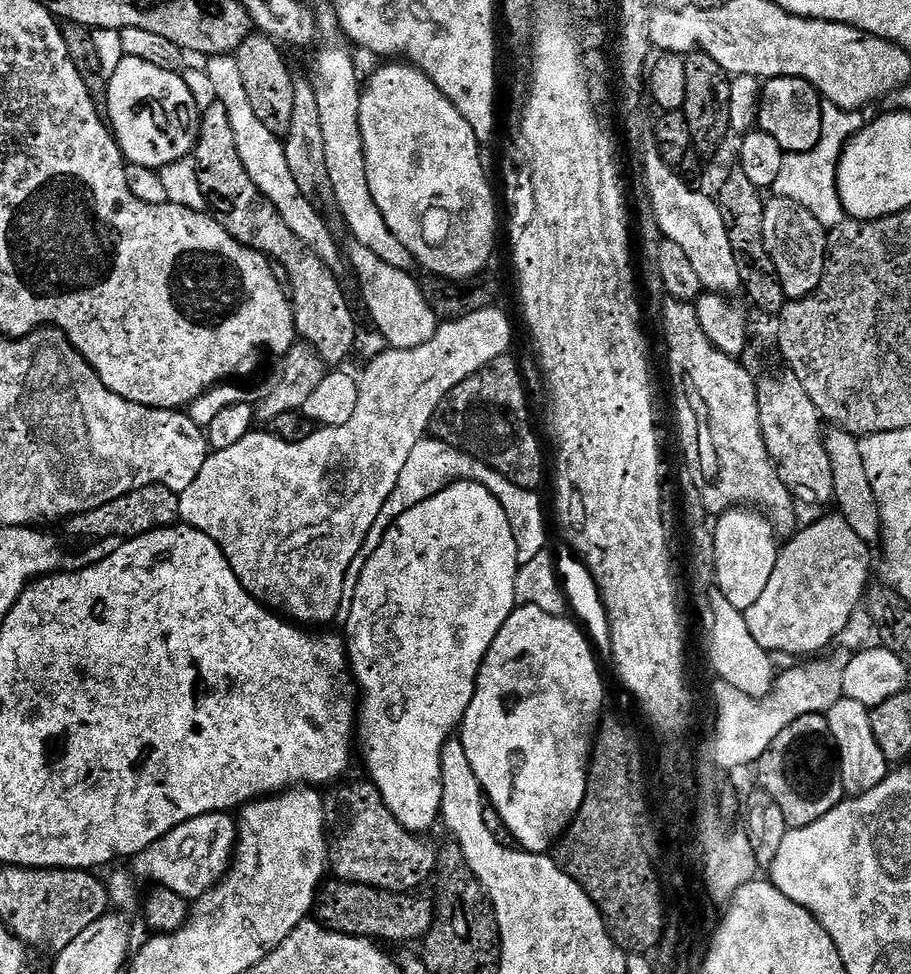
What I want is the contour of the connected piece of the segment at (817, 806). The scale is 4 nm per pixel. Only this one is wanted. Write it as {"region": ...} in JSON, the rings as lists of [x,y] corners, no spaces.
{"region":[[[824,714],[803,716],[798,722],[790,722],[755,763],[754,771],[760,775],[759,787],[774,798],[789,829],[818,822],[818,818],[830,814],[846,796],[828,717]]]}

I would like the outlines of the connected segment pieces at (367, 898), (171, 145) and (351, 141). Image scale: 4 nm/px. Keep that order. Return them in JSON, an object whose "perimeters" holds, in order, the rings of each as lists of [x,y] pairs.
{"perimeters":[[[[328,882],[316,897],[315,919],[324,928],[347,936],[360,936],[363,940],[404,944],[407,940],[423,941],[432,929],[434,904],[431,899],[423,900],[420,894],[387,892],[374,886]]],[[[123,55],[114,76],[106,80],[106,85],[108,85],[106,120],[128,164],[159,170],[170,166],[171,163],[187,160],[193,155],[196,138],[200,134],[201,113],[197,111],[194,95],[190,94],[190,89],[179,71],[162,70],[150,62],[142,62],[142,58]]],[[[331,3],[315,5],[314,15],[319,39],[328,43],[321,43],[315,49],[316,76],[314,75],[318,118],[322,120],[322,139],[326,142],[327,187],[332,187],[336,208],[340,211],[345,226],[352,231],[351,239],[355,243],[366,246],[366,250],[382,258],[386,266],[411,269],[414,261],[410,250],[406,250],[406,246],[394,238],[390,226],[386,226],[386,218],[382,218],[382,210],[378,210],[378,202],[374,202],[374,194],[370,194],[370,182],[366,182],[366,154],[360,133],[362,76],[360,80],[356,73],[356,64],[352,61],[353,49],[345,43],[346,37],[340,30],[336,9]]]]}

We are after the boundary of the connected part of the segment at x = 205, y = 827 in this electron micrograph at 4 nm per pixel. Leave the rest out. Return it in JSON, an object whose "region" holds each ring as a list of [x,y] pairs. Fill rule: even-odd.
{"region":[[[207,812],[175,827],[170,834],[140,851],[131,859],[130,868],[137,879],[152,880],[157,887],[172,890],[184,900],[195,902],[219,884],[231,868],[237,835],[238,824],[231,815]]]}

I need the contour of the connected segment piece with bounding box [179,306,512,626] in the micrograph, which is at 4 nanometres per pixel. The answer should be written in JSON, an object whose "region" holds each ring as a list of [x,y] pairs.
{"region":[[[493,306],[486,310],[478,310],[478,314],[470,314],[461,320],[449,320],[441,323],[437,327],[434,338],[417,348],[411,348],[410,350],[402,350],[401,348],[384,350],[381,356],[374,357],[369,362],[368,369],[362,374],[359,373],[358,406],[355,408],[352,417],[350,417],[350,422],[346,422],[346,426],[338,426],[337,428],[321,427],[319,430],[312,432],[305,441],[298,442],[297,444],[288,444],[272,435],[271,431],[268,430],[264,430],[264,432],[253,430],[248,433],[246,438],[242,438],[242,442],[238,442],[221,452],[212,452],[207,462],[202,466],[198,478],[194,478],[194,482],[190,482],[190,486],[185,492],[179,493],[180,520],[187,527],[196,528],[202,534],[214,538],[214,542],[220,547],[222,554],[230,562],[238,582],[242,582],[242,586],[246,591],[255,600],[260,601],[265,608],[300,626],[331,625],[328,623],[339,612],[341,615],[342,605],[346,600],[346,589],[344,586],[346,574],[350,570],[354,558],[360,555],[366,534],[370,530],[370,526],[374,526],[374,522],[378,518],[386,498],[390,498],[394,486],[398,486],[398,474],[402,474],[402,466],[406,466],[406,458],[410,458],[410,453],[414,451],[414,446],[418,446],[418,442],[425,439],[426,433],[431,429],[432,419],[442,402],[442,398],[446,398],[446,394],[450,390],[454,390],[454,386],[458,386],[466,378],[470,378],[478,370],[482,370],[487,364],[494,362],[494,358],[505,355],[511,349],[508,347],[512,344],[512,324],[508,321],[507,314],[499,312],[498,308]]]}

